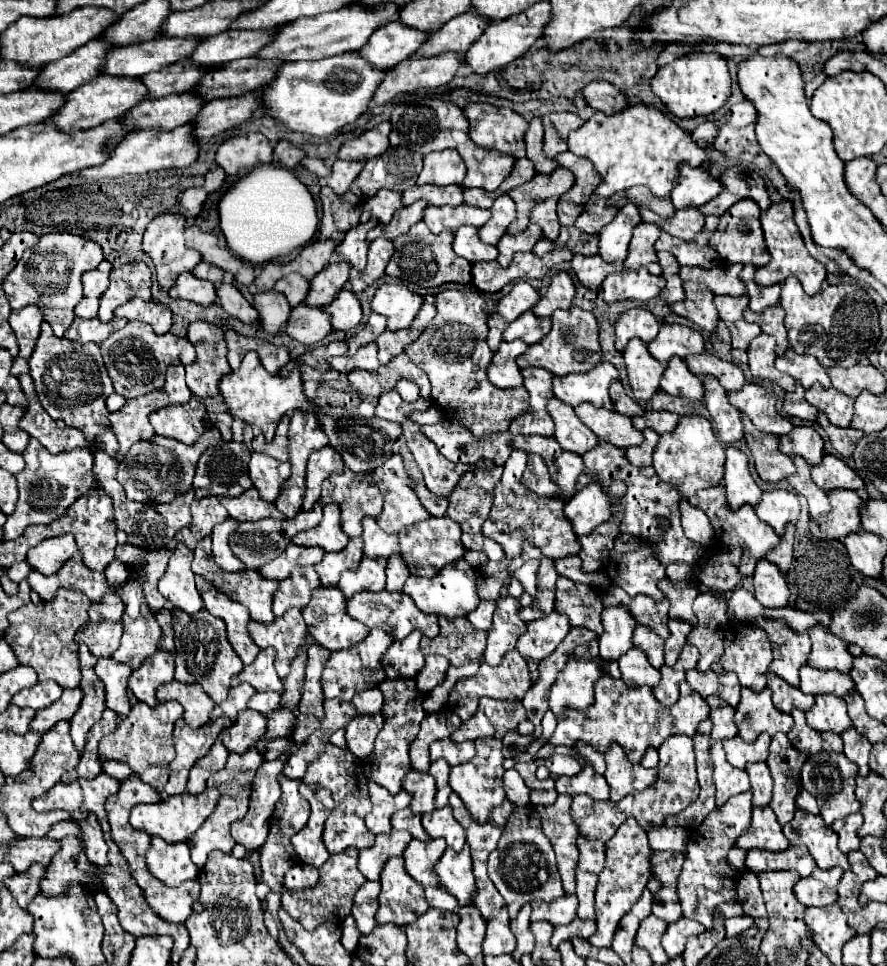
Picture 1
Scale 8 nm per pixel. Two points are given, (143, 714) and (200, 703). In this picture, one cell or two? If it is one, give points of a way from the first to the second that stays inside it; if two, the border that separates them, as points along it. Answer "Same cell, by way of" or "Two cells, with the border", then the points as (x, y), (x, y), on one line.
Two cells, with the border (158, 702), (165, 702), (170, 700), (178, 701), (182, 705), (182, 708), (184, 709), (182, 718)

